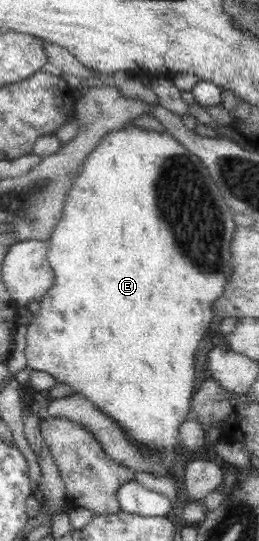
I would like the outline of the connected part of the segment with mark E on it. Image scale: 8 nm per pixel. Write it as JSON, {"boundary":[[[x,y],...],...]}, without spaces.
{"boundary":[[[132,123],[130,128],[122,127],[118,130],[106,133],[103,139],[98,143],[98,147],[86,157],[85,165],[81,170],[80,175],[73,181],[72,187],[69,189],[66,197],[66,203],[64,205],[62,219],[60,223],[54,228],[49,241],[49,247],[47,251],[47,260],[50,264],[50,269],[53,273],[52,285],[46,290],[46,293],[40,299],[40,314],[36,316],[36,321],[33,324],[28,324],[27,335],[26,335],[26,347],[24,349],[24,355],[26,363],[30,369],[34,371],[42,371],[42,373],[48,373],[50,377],[54,377],[55,383],[60,385],[68,385],[72,393],[82,394],[96,409],[102,412],[106,417],[112,420],[127,437],[129,443],[133,443],[135,447],[139,447],[141,451],[147,451],[147,453],[153,453],[157,455],[161,461],[168,459],[170,455],[178,453],[178,445],[180,445],[180,427],[188,421],[188,414],[190,413],[190,406],[194,392],[194,380],[196,379],[196,361],[194,357],[199,353],[201,345],[203,343],[204,335],[206,331],[210,329],[210,323],[214,317],[214,303],[218,301],[224,295],[226,291],[226,285],[228,281],[232,279],[233,267],[232,267],[232,254],[230,254],[230,245],[232,245],[232,239],[234,239],[234,231],[236,231],[237,225],[234,223],[234,212],[230,209],[230,206],[223,199],[223,195],[220,193],[218,186],[210,176],[208,169],[202,164],[198,157],[191,155],[189,151],[182,147],[171,135],[158,134],[157,132],[142,132],[137,130]]]}

